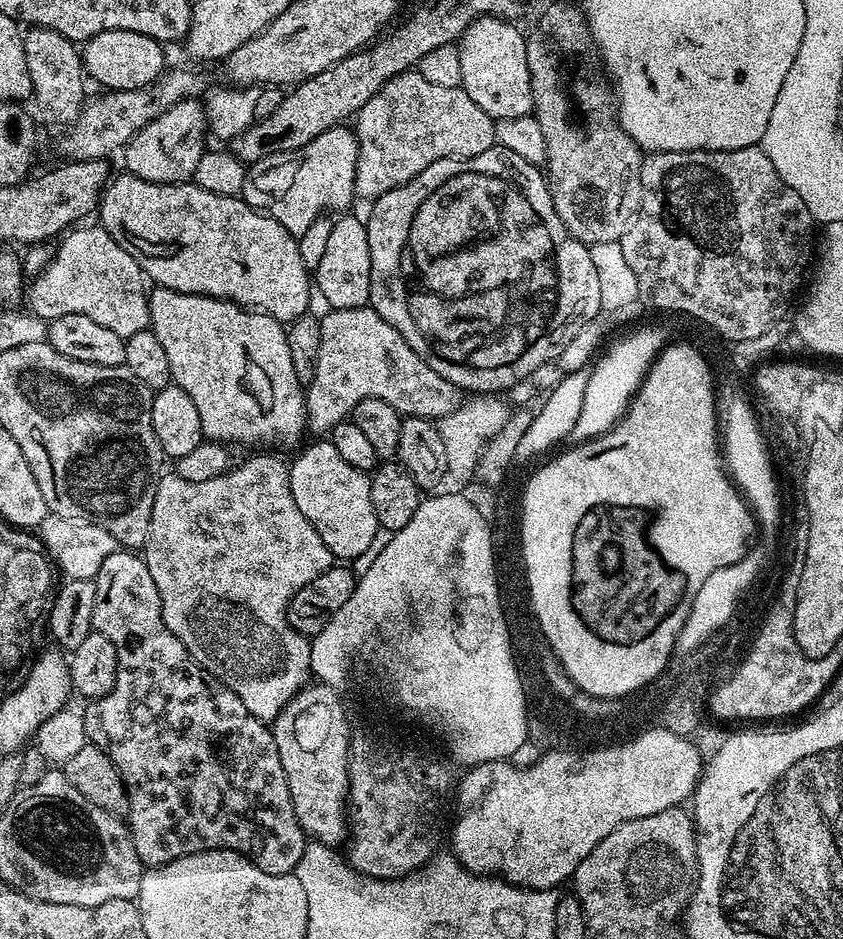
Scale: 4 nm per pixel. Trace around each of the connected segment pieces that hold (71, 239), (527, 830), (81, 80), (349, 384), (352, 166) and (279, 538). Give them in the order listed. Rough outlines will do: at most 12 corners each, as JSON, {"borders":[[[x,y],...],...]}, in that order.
{"borders":[[[73,227],[26,288],[44,321],[86,314],[125,338],[150,288],[105,228]],[[700,752],[495,760],[458,782],[451,855],[559,889],[619,824],[691,801]],[[49,28],[23,33],[31,99],[48,124],[86,102],[81,49]],[[371,306],[319,317],[309,433],[358,402],[439,418],[461,389]],[[351,127],[247,165],[242,198],[294,237],[356,196]],[[252,456],[156,481],[166,626],[254,718],[309,683],[294,594],[333,567]]]}

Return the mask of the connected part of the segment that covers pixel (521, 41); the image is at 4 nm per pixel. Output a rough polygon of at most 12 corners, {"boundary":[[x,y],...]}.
{"boundary":[[480,17],[460,87],[495,121],[533,115],[526,36]]}

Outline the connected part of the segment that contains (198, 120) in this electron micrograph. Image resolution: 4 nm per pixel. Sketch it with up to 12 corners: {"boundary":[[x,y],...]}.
{"boundary":[[183,100],[122,149],[129,173],[192,180],[210,132],[205,105]]}

